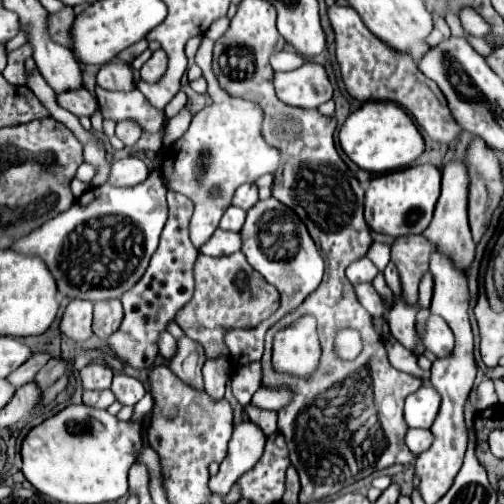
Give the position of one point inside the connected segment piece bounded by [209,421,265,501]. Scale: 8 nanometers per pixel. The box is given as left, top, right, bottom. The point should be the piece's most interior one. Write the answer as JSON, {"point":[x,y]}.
{"point":[246,446]}

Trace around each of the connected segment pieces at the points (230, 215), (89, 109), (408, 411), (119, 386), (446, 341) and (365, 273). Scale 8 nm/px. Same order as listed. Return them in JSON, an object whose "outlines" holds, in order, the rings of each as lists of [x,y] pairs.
{"outlines":[[[[231,205],[231,207],[225,211],[225,215],[223,215],[219,227],[227,229],[227,231],[241,231],[243,223],[245,223],[245,211]]],[[[85,87],[69,89],[67,93],[59,93],[57,103],[77,117],[79,115],[91,115],[97,111],[97,101]]],[[[423,385],[419,391],[405,399],[405,423],[415,429],[429,429],[439,411],[439,393],[431,385]]],[[[117,373],[113,377],[113,385],[111,385],[111,391],[115,393],[117,401],[121,405],[135,405],[139,399],[143,399],[143,395],[147,393],[143,383],[135,377],[129,377],[125,373]]],[[[429,315],[423,321],[423,345],[433,351],[437,357],[445,357],[453,349],[453,333],[449,325],[439,315]]],[[[361,257],[357,261],[353,261],[347,267],[347,279],[355,285],[355,283],[365,283],[365,281],[373,281],[377,275],[377,267],[373,265],[373,261],[369,257]]]]}

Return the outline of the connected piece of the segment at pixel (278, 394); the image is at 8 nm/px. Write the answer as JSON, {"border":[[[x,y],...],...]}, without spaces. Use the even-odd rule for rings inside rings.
{"border":[[[261,387],[261,389],[253,395],[251,405],[257,407],[257,409],[279,409],[279,407],[285,405],[289,399],[291,399],[291,393],[289,393],[289,391],[271,391],[271,389]]]}

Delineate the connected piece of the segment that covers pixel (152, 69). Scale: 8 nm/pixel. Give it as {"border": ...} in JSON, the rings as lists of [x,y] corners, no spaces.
{"border":[[[157,49],[151,55],[151,59],[141,67],[141,77],[143,81],[151,83],[151,81],[157,81],[165,73],[165,69],[167,69],[167,55],[163,49]]]}

